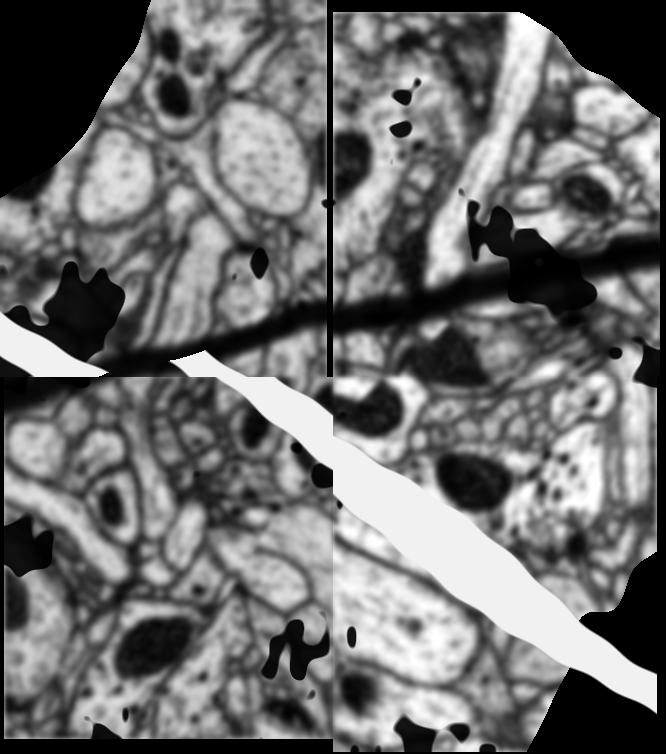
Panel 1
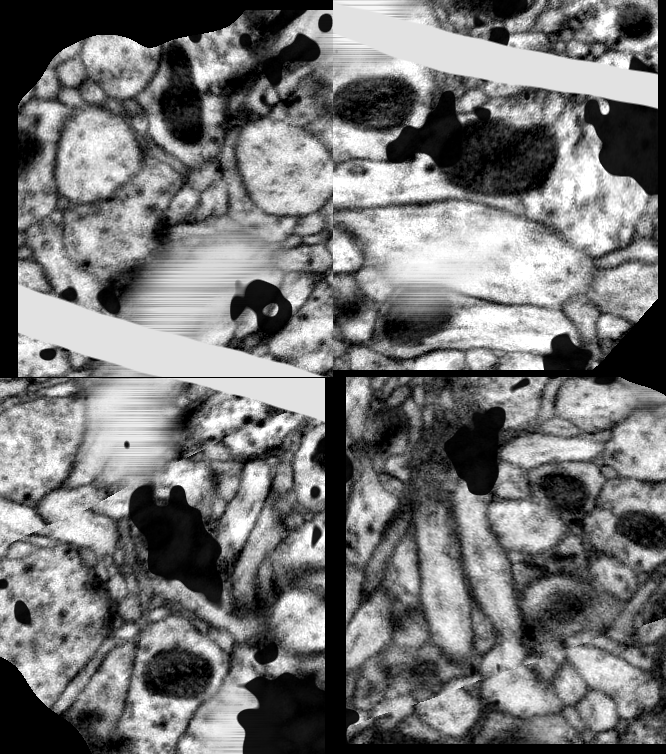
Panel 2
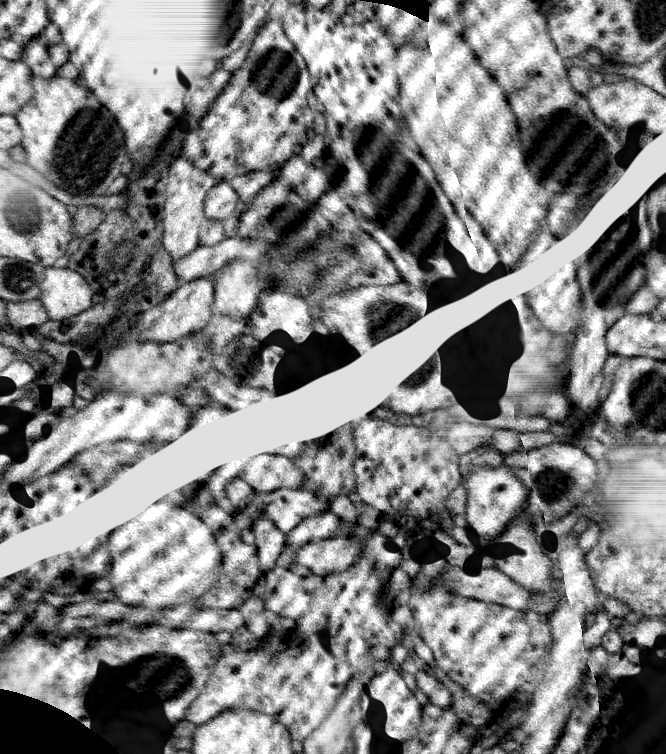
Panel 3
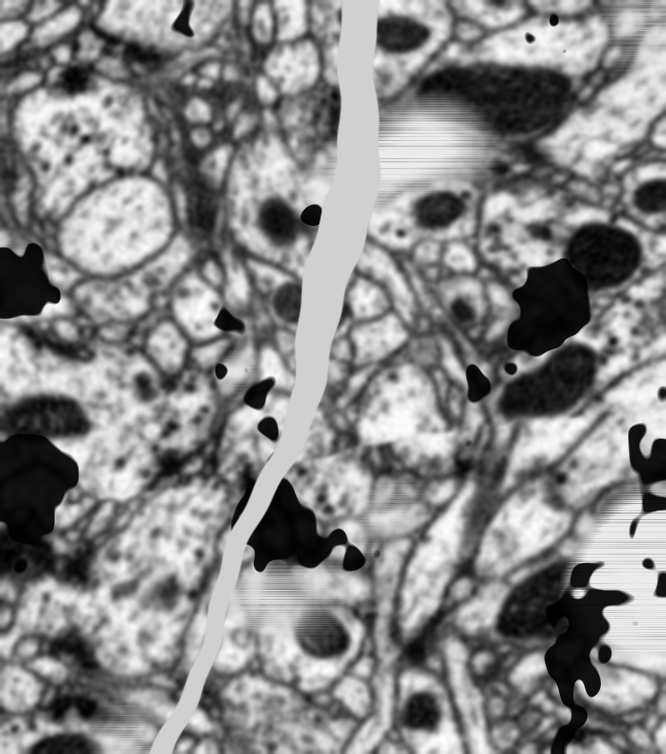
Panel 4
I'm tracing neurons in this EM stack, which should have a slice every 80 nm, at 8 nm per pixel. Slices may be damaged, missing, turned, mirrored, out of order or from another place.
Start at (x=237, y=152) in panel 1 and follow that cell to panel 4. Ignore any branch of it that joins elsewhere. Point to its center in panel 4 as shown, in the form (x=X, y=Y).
(x=117, y=225)

